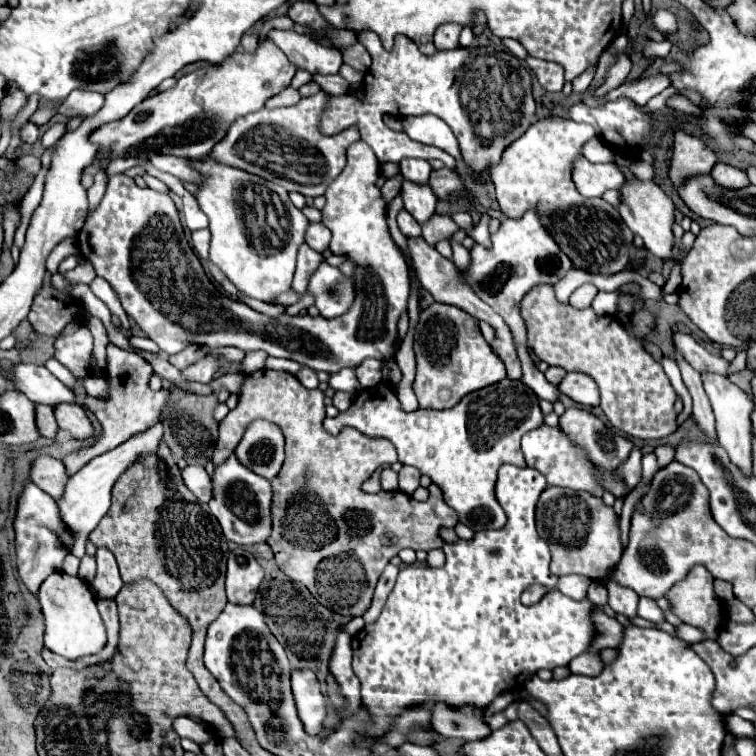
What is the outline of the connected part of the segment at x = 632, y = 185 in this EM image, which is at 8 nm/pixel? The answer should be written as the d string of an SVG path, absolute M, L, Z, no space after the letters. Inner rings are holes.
M637 178L627 180L621 188L621 194L623 194L623 200L619 206L619 214L625 220L625 224L629 226L629 230L643 238L645 248L653 256L657 256L661 260L669 260L673 256L673 248L675 248L675 236L673 236L675 204L673 204L673 200L651 180L641 182Z

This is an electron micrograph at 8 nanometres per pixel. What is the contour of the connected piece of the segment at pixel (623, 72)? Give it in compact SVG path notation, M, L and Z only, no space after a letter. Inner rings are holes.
M621 54L621 56L619 56L619 60L617 60L617 64L609 70L609 74L607 74L605 82L595 90L594 96L603 96L603 94L611 92L613 88L621 86L621 84L625 82L625 78L627 78L629 70L631 70L631 60L629 60L629 56L627 56L627 54Z

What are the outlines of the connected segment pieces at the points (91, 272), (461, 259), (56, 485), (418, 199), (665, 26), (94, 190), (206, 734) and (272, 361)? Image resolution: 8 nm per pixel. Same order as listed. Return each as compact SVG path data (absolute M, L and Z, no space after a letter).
M85 260L81 266L77 266L75 270L69 270L69 272L65 274L65 278L67 278L69 282L83 282L83 284L89 284L95 276L97 276L97 274L95 274L95 268L91 268L91 262L89 262L89 260Z
M451 240L451 246L453 246L453 262L457 268L461 268L461 272L465 272L471 264L471 254L467 248L463 248L461 244L455 244L455 240Z
M39 456L35 458L31 466L31 480L49 496L59 500L63 496L65 486L67 486L67 470L63 468L61 460L49 458L49 456Z
M403 182L403 204L407 208L407 212L419 222L419 224L425 224L433 218L435 214L435 204L437 204L437 198L435 194L431 192L431 188L425 184L425 186L419 186L419 184L413 184L413 182Z
M659 10L655 16L653 16L653 24L657 30L661 32L675 32L675 16L669 12L669 10Z
M103 160L101 164L101 170L95 174L95 184L87 190L87 200L89 200L89 212L95 210L95 206L99 206L103 194L105 194L105 184L107 184L107 178L105 178L105 168L107 168L107 160Z
M181 716L181 718L175 720L175 732L181 738L189 738L189 740L193 740L197 744L207 744L209 738L213 738L209 726L199 724L199 722L195 722L191 718L185 718L185 716Z
M269 356L265 360L265 368L273 368L273 370L283 370L283 372L297 374L297 370L301 368L301 364L297 364L293 360L287 360L287 358L273 358L273 356Z

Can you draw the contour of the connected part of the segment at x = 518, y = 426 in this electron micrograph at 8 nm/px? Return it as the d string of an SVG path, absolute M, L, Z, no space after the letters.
M501 380L499 384L491 384L487 388L481 388L479 392L469 392L455 404L455 408L445 408L443 412L417 408L413 412L405 412L401 408L401 402L397 400L393 390L389 386L377 386L371 394L371 390L363 390L355 396L355 402L347 412L341 412L337 418L325 418L323 428L335 436L343 426L353 426L365 436L383 436L391 440L397 448L399 462L411 464L421 470L421 474L431 476L431 480L443 490L445 502L459 514L459 522L469 526L471 530L491 530L491 528L503 528L505 526L505 512L495 500L495 482L497 482L497 470L503 464L515 464L525 466L523 452L521 452L521 436L537 426L543 424L543 412L539 408L539 400L531 388L527 388L521 380Z

